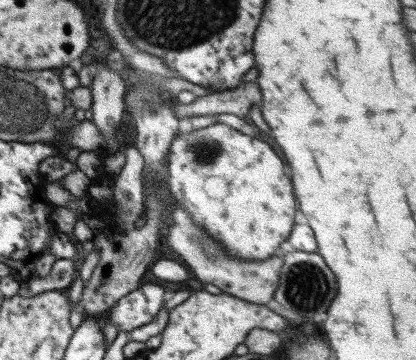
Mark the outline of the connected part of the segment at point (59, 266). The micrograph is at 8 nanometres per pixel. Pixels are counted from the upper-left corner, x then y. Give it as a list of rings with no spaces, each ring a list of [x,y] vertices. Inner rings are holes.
[[[56,259],[51,266],[49,274],[41,279],[30,280],[21,284],[16,294],[21,297],[30,297],[50,290],[65,292],[76,276],[74,261],[70,259]]]

